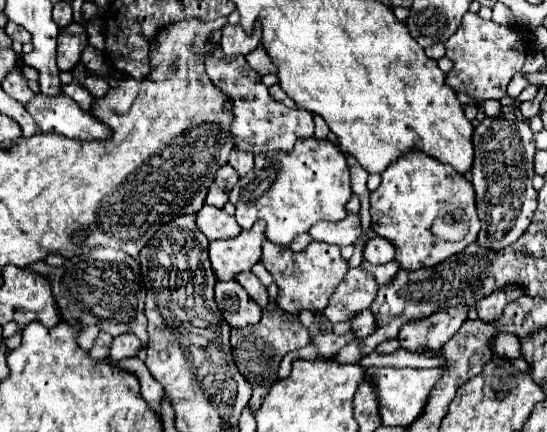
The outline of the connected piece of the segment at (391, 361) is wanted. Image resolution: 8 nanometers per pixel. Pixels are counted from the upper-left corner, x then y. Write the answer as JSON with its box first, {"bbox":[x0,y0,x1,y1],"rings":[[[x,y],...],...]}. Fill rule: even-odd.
{"bbox":[360,350,445,368],"rings":[[[396,350],[394,354],[378,354],[372,352],[370,356],[362,356],[360,366],[362,368],[372,367],[396,367],[396,368],[435,368],[443,366],[445,359],[443,357],[420,356],[416,352],[406,352],[406,350]]]}

